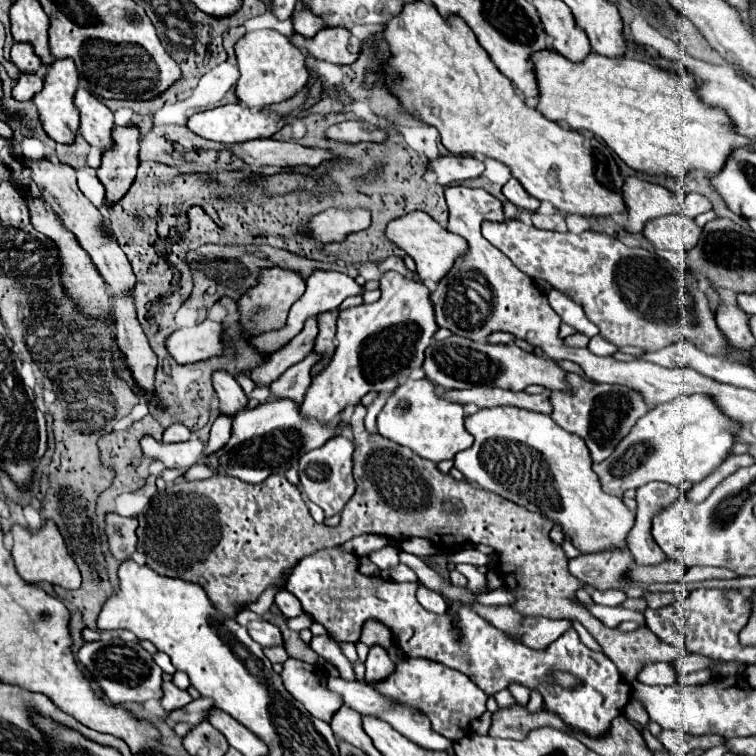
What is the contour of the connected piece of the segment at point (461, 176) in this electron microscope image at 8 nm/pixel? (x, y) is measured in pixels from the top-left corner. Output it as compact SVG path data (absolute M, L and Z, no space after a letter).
M443 156L429 164L429 170L437 176L437 182L449 186L453 182L479 178L485 172L485 162L475 156Z

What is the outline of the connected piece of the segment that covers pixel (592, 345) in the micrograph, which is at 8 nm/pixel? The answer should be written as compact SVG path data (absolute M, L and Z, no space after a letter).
M593 336L591 340L589 340L589 346L587 346L593 354L597 354L597 356L609 356L609 354L613 354L613 352L617 352L617 346L615 344L611 344L611 342L607 342L603 336Z

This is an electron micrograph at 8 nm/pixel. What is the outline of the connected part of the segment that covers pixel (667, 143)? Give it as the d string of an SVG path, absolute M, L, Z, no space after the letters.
M553 48L533 52L529 62L537 72L537 112L555 122L567 120L571 130L593 132L593 136L601 138L611 150L615 150L615 154L627 166L645 174L667 174L675 178L683 178L689 170L705 170L715 174L723 168L725 158L733 152L733 148L749 144L747 138L725 128L731 124L725 112L709 108L697 98L693 84L695 80L689 72L667 72L635 58L613 60L607 56L597 56L597 52L589 52L581 64L573 64L559 52L553 52Z

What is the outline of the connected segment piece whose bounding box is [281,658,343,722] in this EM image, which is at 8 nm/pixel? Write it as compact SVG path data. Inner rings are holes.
M289 658L283 664L281 678L289 694L299 700L315 718L329 722L333 712L343 704L337 694L327 690L327 672L315 664Z

